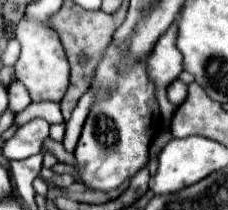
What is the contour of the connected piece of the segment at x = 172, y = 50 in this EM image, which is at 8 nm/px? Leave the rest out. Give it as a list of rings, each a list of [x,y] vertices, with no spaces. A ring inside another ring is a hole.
[[[174,24],[168,28],[168,32],[158,40],[154,52],[146,58],[146,74],[156,86],[156,98],[162,106],[162,116],[170,120],[174,114],[174,104],[166,100],[166,88],[180,76],[182,72],[182,54],[178,52],[174,44]]]

